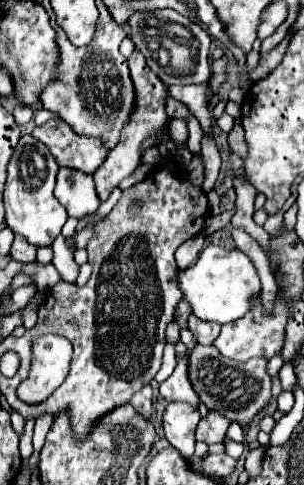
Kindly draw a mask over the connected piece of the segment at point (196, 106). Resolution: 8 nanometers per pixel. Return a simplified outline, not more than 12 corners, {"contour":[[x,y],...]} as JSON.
{"contour":[[210,83],[168,87],[168,95],[188,105],[206,133],[212,131],[208,111]]}

